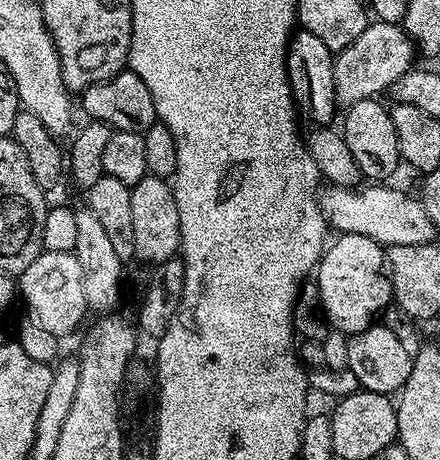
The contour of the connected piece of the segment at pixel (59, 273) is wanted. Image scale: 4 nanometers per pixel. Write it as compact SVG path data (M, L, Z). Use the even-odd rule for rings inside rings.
M44 250L18 275L18 294L28 305L31 321L42 324L42 328L57 336L72 334L80 326L84 314L89 313L86 292L82 292L82 268L78 265L75 253L50 252Z

